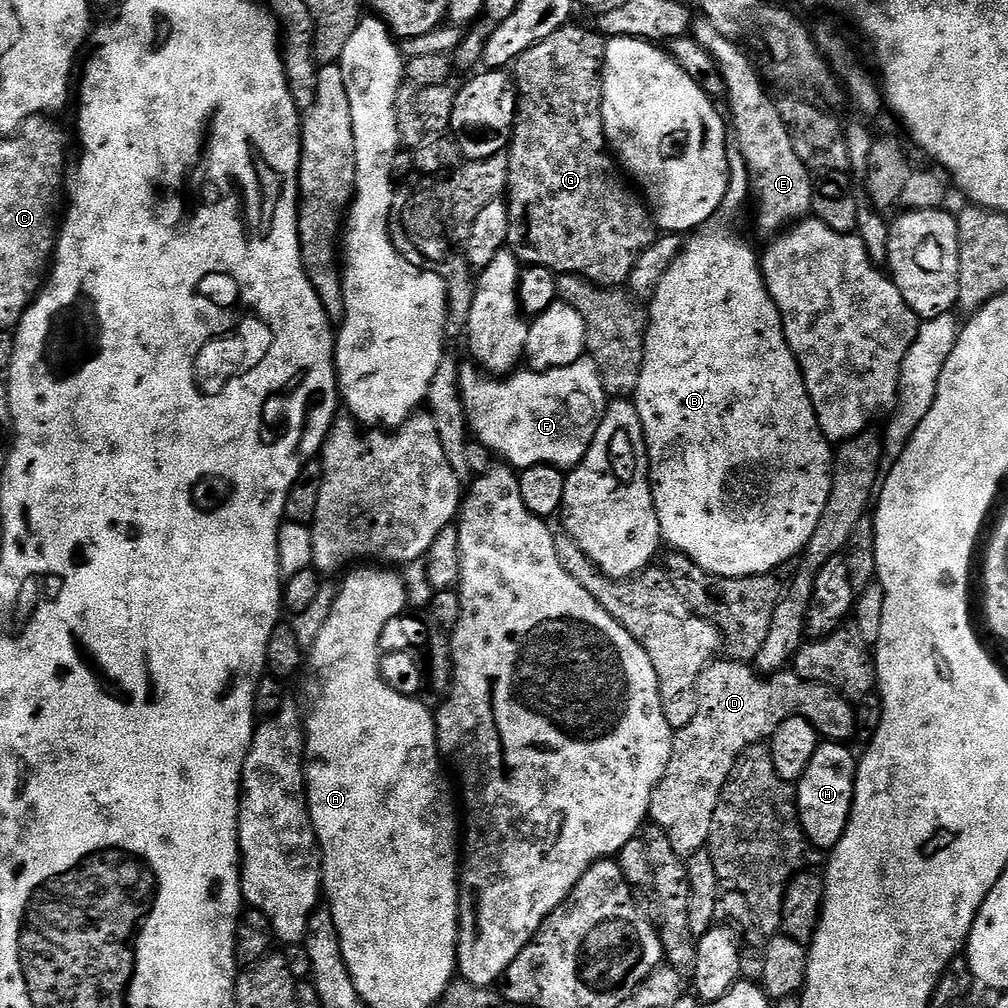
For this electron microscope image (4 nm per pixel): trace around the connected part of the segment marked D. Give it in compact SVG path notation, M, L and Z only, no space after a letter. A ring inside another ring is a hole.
M717 658L704 668L696 680L696 713L685 728L679 729L672 738L672 753L662 782L650 798L648 811L651 823L670 838L670 846L685 858L701 851L707 845L708 835L714 822L714 810L720 801L722 790L734 770L740 755L748 748L771 741L774 730L786 722L786 718L806 718L828 742L848 742L856 736L856 710L853 701L841 696L825 684L803 680L795 670L761 675L755 667L739 660Z

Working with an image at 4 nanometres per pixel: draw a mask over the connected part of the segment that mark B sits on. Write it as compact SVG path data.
M729 131L726 194L707 225L687 237L680 257L670 266L670 270L666 270L666 274L660 279L660 285L656 287L656 292L650 297L652 309L649 307L646 312L642 374L638 378L634 397L638 418L642 422L644 441L648 447L648 475L652 481L652 497L663 543L669 549L686 554L686 558L702 566L702 570L706 570L711 576L724 576L728 580L740 580L744 576L765 576L767 572L780 570L787 560L795 561L803 553L814 530L818 530L822 510L826 510L826 502L832 493L834 467L833 449L828 449L831 448L830 442L818 426L816 411L810 402L810 394L804 385L800 367L786 342L778 306L774 306L764 285L761 257L738 233L728 229L728 224L739 218L744 203L747 200L749 203L751 187L752 177L748 174L742 146L738 144L738 134Z

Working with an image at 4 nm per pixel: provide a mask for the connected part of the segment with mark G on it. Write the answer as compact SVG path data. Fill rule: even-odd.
M569 22L560 28L550 38L538 42L526 54L516 59L514 79L516 82L516 122L512 126L512 138L507 149L508 158L508 213L510 214L510 234L508 248L516 255L521 265L533 268L548 268L557 274L583 276L591 284L599 288L619 289L627 285L630 274L634 270L634 262L644 253L657 238L658 229L649 205L635 191L628 189L629 181L622 175L613 153L608 147L604 136L604 119L602 118L602 86L604 85L604 45L605 37L599 31L591 32L588 28L579 28L576 22Z

